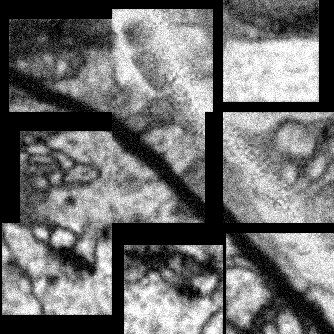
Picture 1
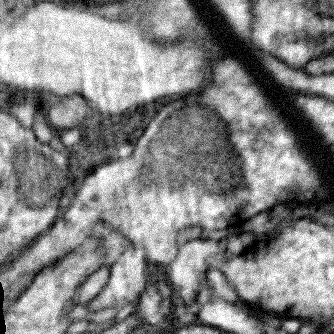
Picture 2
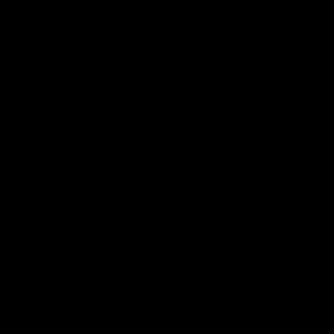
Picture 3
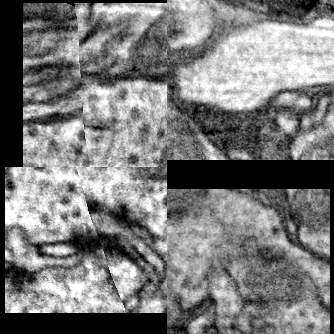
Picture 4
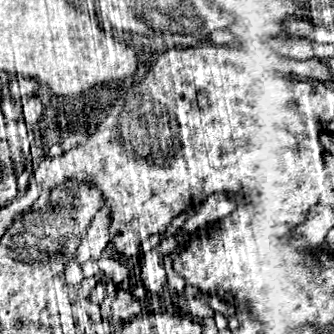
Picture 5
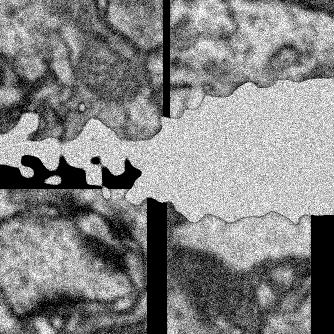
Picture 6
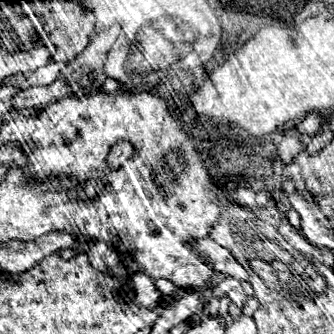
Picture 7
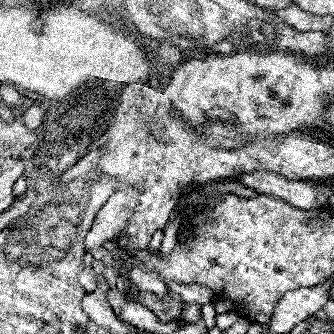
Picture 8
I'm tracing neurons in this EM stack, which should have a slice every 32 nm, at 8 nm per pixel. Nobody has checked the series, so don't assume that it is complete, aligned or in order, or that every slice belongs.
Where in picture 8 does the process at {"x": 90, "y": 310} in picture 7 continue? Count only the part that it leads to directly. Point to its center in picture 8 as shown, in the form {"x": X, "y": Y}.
{"x": 254, "y": 248}

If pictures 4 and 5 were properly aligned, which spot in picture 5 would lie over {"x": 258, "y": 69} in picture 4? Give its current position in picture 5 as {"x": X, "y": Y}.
{"x": 58, "y": 50}

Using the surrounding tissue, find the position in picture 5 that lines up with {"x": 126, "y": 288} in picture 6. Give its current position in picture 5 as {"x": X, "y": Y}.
{"x": 177, "y": 268}

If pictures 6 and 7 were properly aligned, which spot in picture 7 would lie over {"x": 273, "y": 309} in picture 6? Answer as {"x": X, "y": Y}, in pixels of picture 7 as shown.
{"x": 298, "y": 161}

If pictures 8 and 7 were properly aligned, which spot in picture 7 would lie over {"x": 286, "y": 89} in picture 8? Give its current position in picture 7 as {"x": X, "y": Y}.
{"x": 67, "y": 132}

